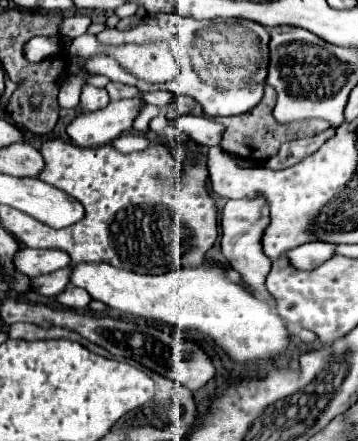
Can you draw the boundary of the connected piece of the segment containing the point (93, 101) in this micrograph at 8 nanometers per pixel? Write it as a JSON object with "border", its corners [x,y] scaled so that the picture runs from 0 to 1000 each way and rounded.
{"border":[[[232,193],[226,202],[226,229],[221,229],[221,243],[232,252],[271,252],[271,247],[288,247],[293,238],[304,234],[304,215],[293,202],[271,202],[271,197],[254,197],[254,193]]]}

